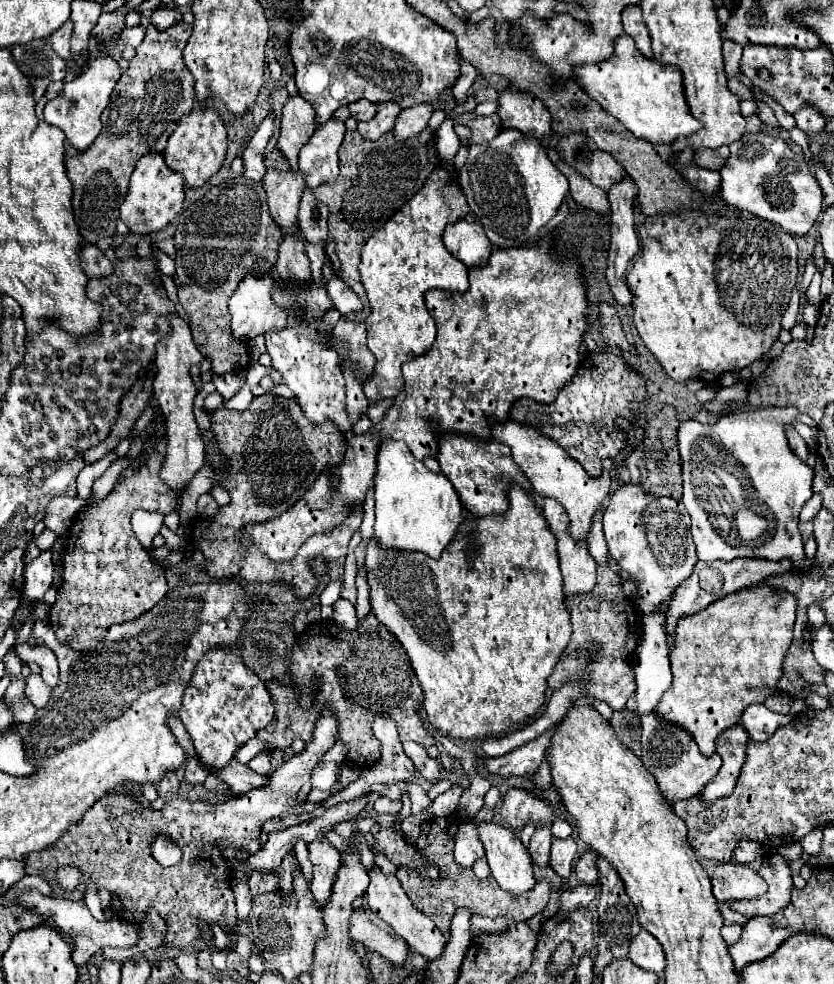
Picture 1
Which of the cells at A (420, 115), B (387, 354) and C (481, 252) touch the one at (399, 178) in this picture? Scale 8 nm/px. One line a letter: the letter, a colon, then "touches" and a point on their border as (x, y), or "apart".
A: touches (407, 138)
B: touches (373, 234)
C: apart

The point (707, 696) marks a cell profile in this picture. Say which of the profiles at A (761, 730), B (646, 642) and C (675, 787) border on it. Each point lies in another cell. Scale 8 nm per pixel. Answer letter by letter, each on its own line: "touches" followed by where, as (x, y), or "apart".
A: touches (746, 707)
B: touches (671, 680)
C: touches (685, 731)

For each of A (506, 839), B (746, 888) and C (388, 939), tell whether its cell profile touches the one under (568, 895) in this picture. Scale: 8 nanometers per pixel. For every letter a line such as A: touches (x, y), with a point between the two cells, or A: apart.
A: apart
B: apart
C: apart

